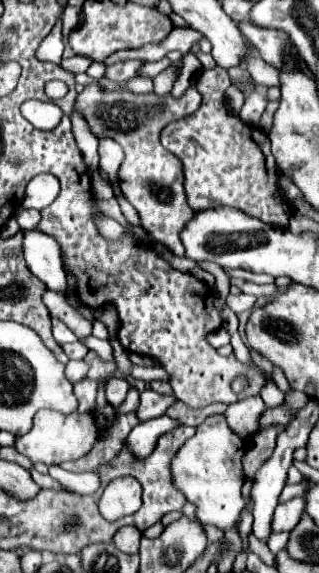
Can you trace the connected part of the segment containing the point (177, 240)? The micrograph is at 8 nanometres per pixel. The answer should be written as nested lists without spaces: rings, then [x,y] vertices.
[[[99,83],[85,85],[83,93],[79,93],[75,101],[75,111],[83,115],[97,139],[109,137],[123,147],[125,159],[119,167],[121,193],[141,215],[143,229],[151,233],[155,241],[171,249],[177,257],[183,257],[183,243],[179,233],[193,219],[195,213],[191,211],[191,207],[187,207],[181,163],[159,143],[159,133],[171,121],[193,115],[199,109],[199,103],[201,95],[193,87],[187,89],[181,97],[173,97],[171,93],[159,97],[157,93],[135,95],[125,89],[107,91]]]

